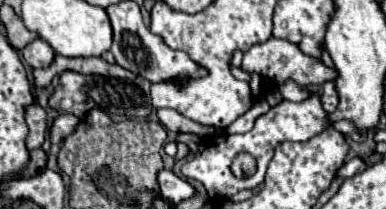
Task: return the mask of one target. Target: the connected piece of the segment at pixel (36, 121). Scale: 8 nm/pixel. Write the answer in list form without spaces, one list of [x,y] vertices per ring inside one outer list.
[[[32,104],[26,108],[26,122],[28,122],[28,138],[26,138],[26,146],[28,150],[40,148],[46,140],[48,134],[48,120],[46,120],[46,110],[40,108],[38,104]]]

